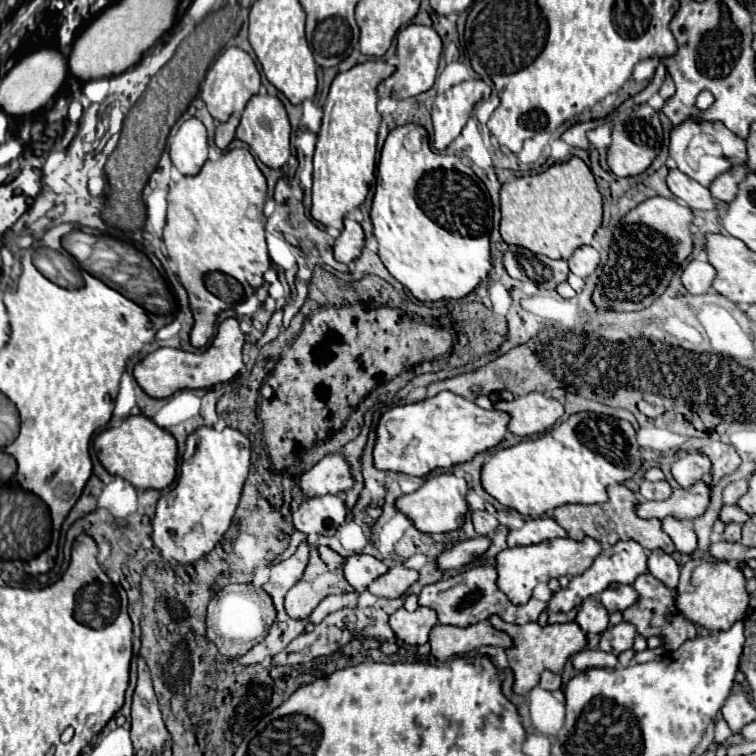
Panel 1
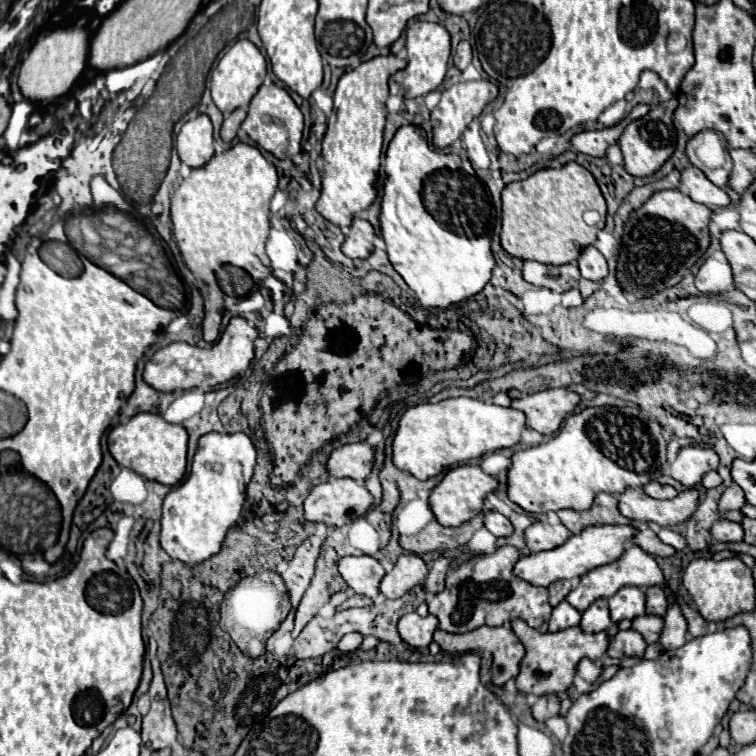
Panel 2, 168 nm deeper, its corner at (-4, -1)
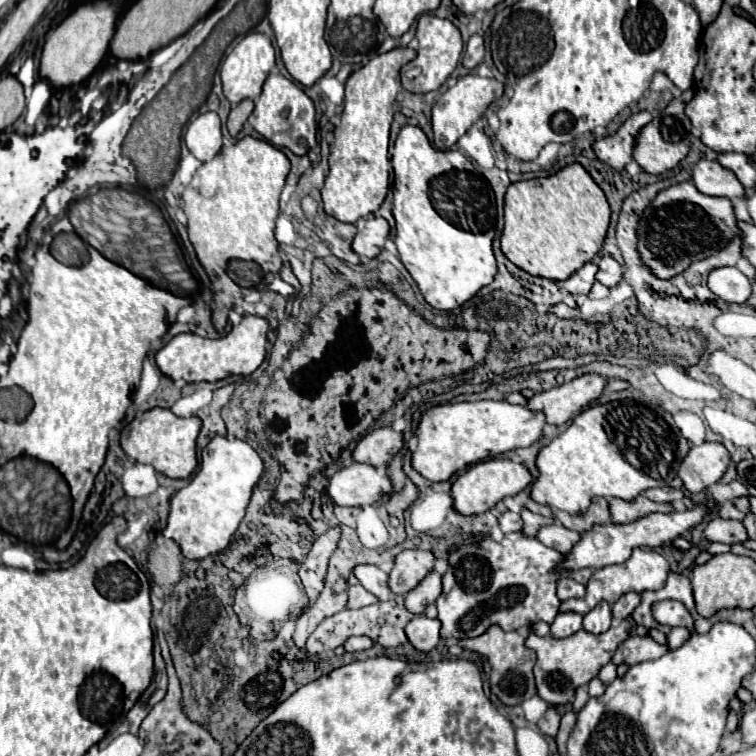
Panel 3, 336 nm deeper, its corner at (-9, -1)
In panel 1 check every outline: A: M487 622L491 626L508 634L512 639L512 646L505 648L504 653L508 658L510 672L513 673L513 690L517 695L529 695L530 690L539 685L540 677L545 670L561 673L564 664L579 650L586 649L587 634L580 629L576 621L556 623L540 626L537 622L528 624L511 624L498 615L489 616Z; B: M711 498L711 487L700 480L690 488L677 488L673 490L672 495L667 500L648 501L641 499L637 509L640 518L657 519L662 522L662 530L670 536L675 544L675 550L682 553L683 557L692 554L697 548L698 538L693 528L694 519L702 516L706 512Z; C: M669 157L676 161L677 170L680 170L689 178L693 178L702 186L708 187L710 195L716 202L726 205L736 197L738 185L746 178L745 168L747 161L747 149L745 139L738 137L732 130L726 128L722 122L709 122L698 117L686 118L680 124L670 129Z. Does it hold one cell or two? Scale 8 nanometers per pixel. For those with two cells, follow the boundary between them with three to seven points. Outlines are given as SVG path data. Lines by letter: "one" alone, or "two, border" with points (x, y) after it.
A: one
B: two, border (661, 521), (665, 517), (672, 516), (691, 522)
C: two, border (744, 166), (733, 165), (720, 173), (707, 186)

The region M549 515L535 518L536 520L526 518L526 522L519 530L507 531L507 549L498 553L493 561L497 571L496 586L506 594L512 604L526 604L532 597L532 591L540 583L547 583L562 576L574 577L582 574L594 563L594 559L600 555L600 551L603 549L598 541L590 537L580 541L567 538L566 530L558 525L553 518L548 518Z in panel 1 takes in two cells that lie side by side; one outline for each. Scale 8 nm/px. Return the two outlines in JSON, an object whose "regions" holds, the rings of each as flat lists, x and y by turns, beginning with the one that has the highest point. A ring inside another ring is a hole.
{"regions":[[[549,515,535,518,536,520,526,518,526,522,519,530,507,531,507,548,539,544,539,542,556,538,567,538,566,530,558,525,553,518,548,518]],[[590,537,580,541,556,538,539,544,507,548,498,553,493,561,497,571,496,586,506,594,512,604,526,604,538,584,562,576,574,577,582,574,594,563,602,549,600,543]]]}

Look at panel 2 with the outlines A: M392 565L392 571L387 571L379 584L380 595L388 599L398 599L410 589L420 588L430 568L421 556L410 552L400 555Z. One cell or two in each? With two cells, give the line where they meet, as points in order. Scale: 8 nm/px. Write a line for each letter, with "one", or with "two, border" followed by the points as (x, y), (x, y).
A: one

